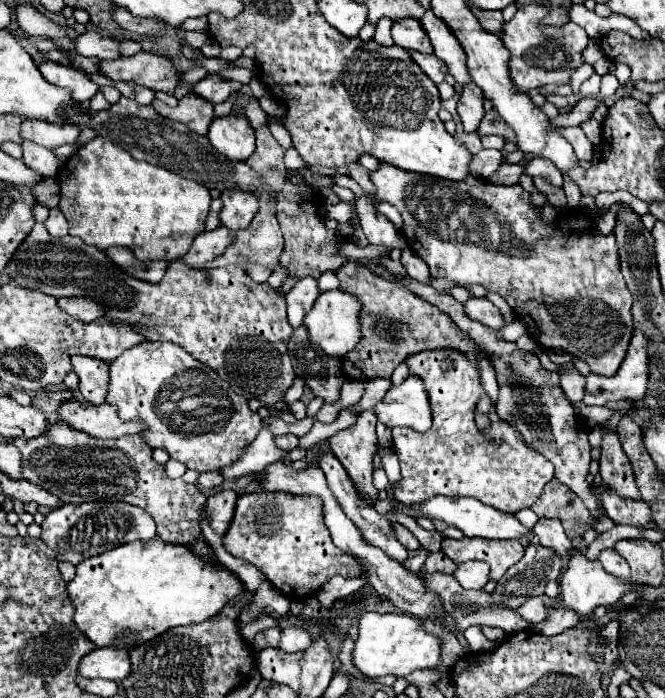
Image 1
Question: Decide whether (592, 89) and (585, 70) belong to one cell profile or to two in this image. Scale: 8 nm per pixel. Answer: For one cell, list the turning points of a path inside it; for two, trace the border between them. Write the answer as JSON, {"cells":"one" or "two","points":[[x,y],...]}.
{"cells":"two","points":[[581,92],[580,88],[584,80],[587,80],[590,76],[592,76],[592,74],[595,73]]}

